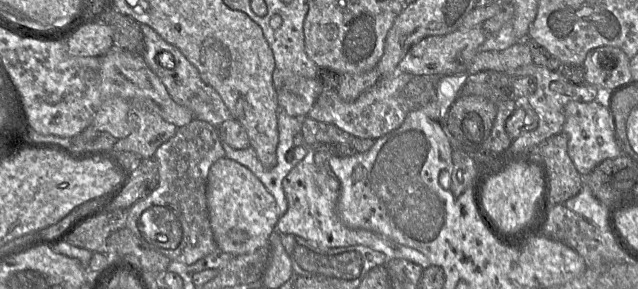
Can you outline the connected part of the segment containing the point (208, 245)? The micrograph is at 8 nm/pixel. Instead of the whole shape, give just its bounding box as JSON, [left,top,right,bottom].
[127,119,226,266]

